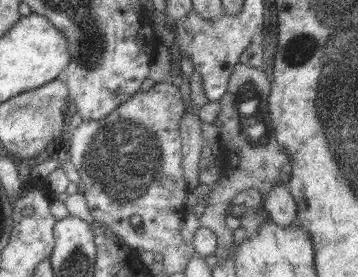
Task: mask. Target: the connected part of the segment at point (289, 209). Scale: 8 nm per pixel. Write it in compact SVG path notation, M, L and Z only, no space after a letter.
M283 182L275 184L262 206L277 225L289 227L296 223L297 204L291 195L288 184Z

